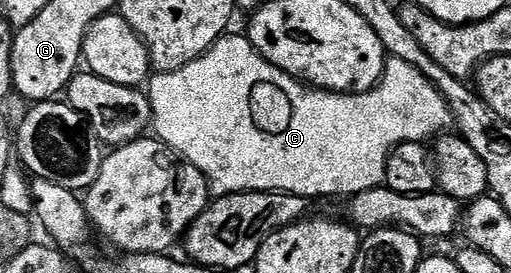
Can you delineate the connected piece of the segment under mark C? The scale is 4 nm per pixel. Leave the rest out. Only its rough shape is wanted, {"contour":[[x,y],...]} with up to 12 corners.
{"contour":[[245,34],[148,83],[215,196],[385,184],[451,126],[408,61],[303,86]]}

